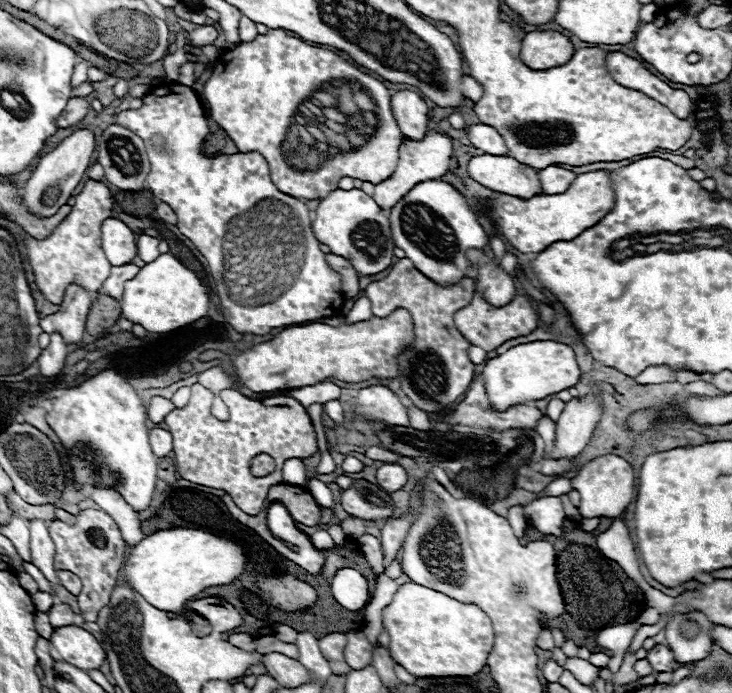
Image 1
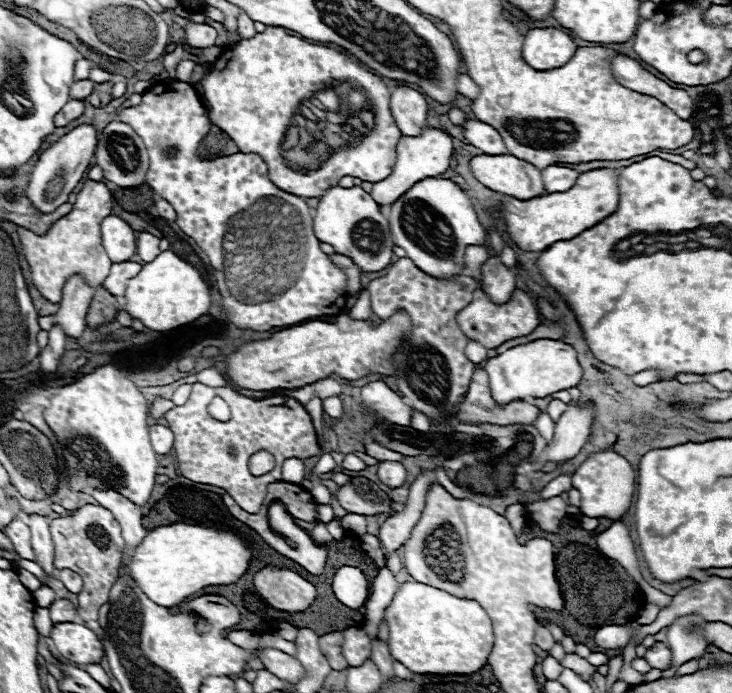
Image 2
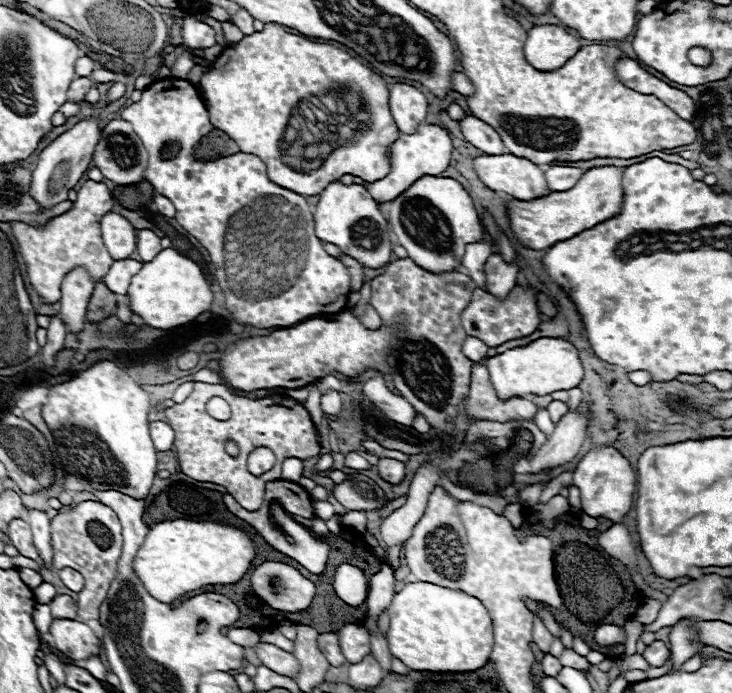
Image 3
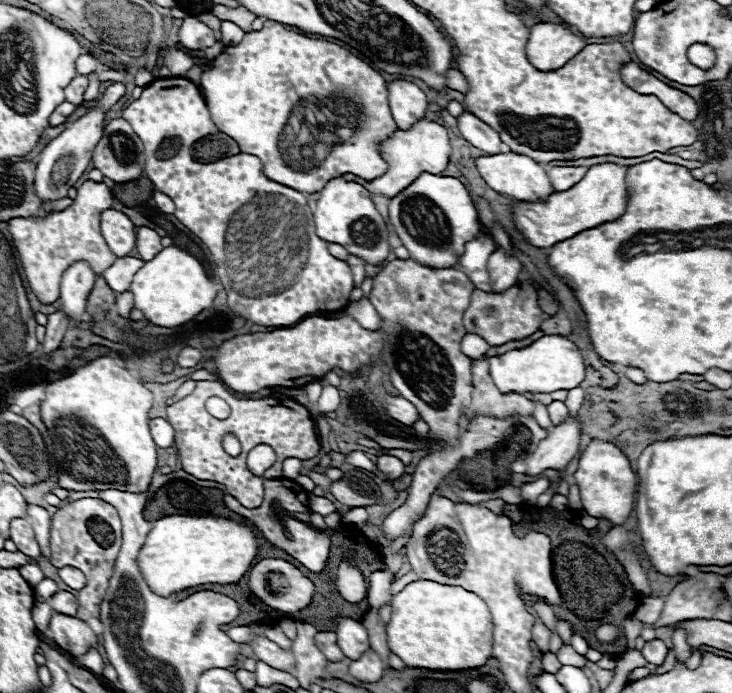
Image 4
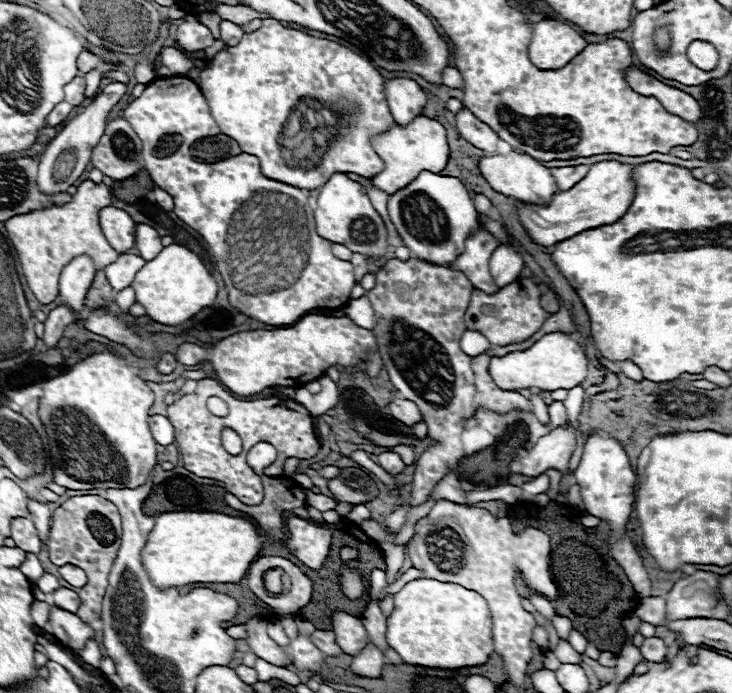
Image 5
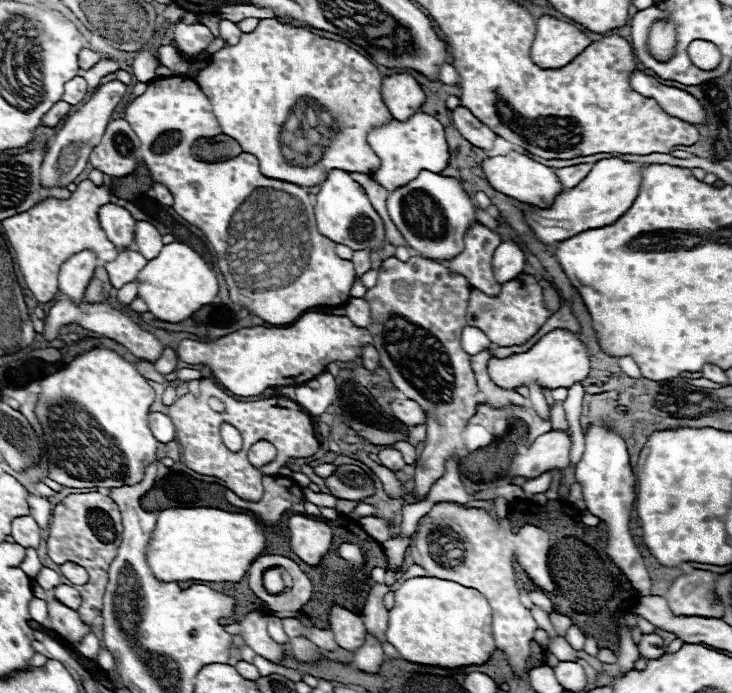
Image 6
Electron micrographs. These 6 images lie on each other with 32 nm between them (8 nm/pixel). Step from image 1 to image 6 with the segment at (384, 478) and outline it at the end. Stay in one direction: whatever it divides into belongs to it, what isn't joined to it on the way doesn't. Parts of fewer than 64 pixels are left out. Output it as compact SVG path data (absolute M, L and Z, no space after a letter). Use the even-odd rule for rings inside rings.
M386 446L382 452L378 452L378 458L382 462L382 466L390 468L390 470L400 470L404 466L404 460L402 460L402 454L394 448L394 446Z

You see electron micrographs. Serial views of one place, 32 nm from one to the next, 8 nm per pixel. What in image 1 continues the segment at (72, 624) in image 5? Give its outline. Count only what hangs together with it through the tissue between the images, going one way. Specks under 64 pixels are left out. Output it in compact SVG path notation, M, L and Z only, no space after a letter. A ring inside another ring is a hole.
M70 624L54 628L50 642L60 652L62 660L86 672L90 668L100 668L104 662L104 650L100 642L80 626Z

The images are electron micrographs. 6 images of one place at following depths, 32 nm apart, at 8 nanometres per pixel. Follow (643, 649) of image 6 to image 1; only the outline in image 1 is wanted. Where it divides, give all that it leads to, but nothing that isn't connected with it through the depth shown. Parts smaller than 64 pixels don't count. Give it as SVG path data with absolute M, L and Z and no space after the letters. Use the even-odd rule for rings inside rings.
M656 644L652 650L648 650L646 660L658 672L670 672L670 670L676 670L676 668L684 666L684 664L676 664L672 650L666 648L666 646L662 646L662 644Z

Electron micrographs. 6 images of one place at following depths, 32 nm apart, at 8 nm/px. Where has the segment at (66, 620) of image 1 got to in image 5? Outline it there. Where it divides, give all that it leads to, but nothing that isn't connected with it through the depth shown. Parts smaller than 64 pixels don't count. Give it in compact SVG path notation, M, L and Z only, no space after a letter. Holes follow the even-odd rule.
M60 586L58 590L46 594L42 600L48 602L48 604L56 604L56 606L60 606L60 608L64 608L64 610L70 610L70 612L76 612L78 606L80 606L78 592L76 592L74 588L70 588L70 586L66 586L66 588Z

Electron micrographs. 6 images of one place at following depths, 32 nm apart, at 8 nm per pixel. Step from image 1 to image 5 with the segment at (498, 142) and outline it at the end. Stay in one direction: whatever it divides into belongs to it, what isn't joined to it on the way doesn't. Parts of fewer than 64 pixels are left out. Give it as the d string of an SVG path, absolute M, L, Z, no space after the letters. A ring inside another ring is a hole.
M462 108L454 118L456 118L456 128L464 140L468 140L472 146L486 150L486 152L496 150L498 134L490 126L480 122L470 110Z

